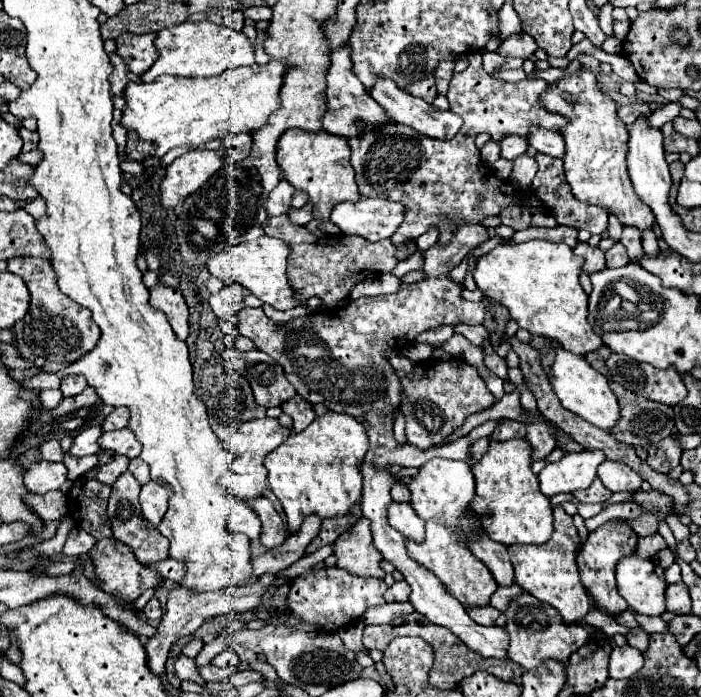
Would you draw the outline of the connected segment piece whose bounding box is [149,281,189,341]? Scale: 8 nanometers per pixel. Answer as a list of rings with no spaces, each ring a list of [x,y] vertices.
[[[157,281],[157,285],[151,287],[149,303],[167,315],[169,325],[173,327],[177,339],[185,341],[189,335],[189,323],[187,323],[189,313],[187,313],[187,303],[181,295],[181,289],[179,287],[167,287],[161,281]]]

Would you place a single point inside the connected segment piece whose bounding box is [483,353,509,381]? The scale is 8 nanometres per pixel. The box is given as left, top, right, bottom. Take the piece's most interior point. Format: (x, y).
(494, 363)

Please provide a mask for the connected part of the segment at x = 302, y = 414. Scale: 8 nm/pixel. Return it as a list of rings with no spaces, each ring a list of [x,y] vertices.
[[[295,395],[295,397],[289,399],[289,401],[285,401],[285,403],[281,405],[281,409],[283,409],[283,413],[291,415],[291,419],[293,419],[293,431],[295,431],[295,433],[303,431],[303,429],[315,419],[313,405],[311,405],[309,401],[305,401],[303,397],[299,397],[299,395]]]

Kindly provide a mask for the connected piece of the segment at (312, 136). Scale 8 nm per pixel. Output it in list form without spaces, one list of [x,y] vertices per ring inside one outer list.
[[[289,129],[277,143],[277,163],[285,175],[285,179],[303,189],[309,195],[309,203],[315,205],[313,217],[317,221],[327,221],[331,209],[343,201],[359,201],[361,195],[357,191],[353,167],[349,163],[349,141],[339,135],[331,135],[327,131],[305,131],[305,129]]]

